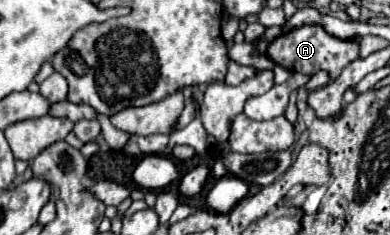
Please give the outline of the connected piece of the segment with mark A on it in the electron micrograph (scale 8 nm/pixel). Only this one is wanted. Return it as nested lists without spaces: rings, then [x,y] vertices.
[[[302,25],[302,27],[296,27],[296,29],[276,37],[268,47],[268,57],[276,65],[286,67],[288,71],[300,71],[300,73],[314,75],[316,71],[324,69],[330,73],[332,79],[336,79],[340,75],[340,71],[358,57],[358,53],[356,53],[354,41],[336,39],[336,37],[328,35],[320,25]]]

